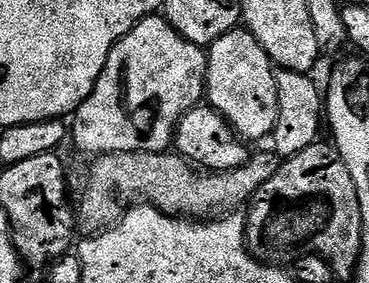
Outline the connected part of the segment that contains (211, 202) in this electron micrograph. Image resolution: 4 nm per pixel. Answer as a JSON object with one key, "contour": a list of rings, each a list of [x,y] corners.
{"contour":[[[275,150],[260,151],[253,154],[238,169],[229,171],[196,170],[188,160],[172,151],[131,151],[130,153],[112,153],[97,156],[91,163],[89,181],[84,191],[84,198],[78,201],[77,230],[83,238],[92,238],[119,223],[121,217],[133,206],[148,202],[151,206],[166,212],[172,218],[189,218],[193,221],[208,221],[213,217],[223,217],[237,209],[243,208],[249,201],[255,199],[258,189],[278,173],[281,158]]]}

